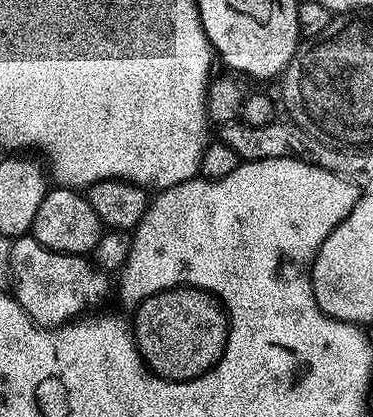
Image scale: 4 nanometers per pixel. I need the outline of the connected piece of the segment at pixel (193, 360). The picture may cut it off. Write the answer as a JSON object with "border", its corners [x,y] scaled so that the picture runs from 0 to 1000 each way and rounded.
{"border":[[[477,686],[429,698],[373,719],[362,729],[365,758],[351,758],[349,794],[359,806],[359,832],[375,839],[386,859],[383,878],[410,899],[448,909],[456,918],[496,918],[542,904],[571,880],[584,878],[601,839],[611,835],[617,767],[601,729],[571,700],[544,698],[539,688]]]}

